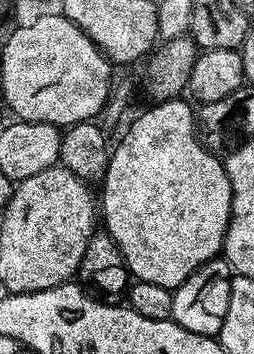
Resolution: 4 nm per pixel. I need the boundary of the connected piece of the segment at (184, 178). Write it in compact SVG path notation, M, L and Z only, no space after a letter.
M177 98L160 103L153 103L150 107L133 122L128 128L128 133L120 140L120 145L111 149L108 157L108 169L105 170L102 179L103 186L108 187L108 213L103 213L102 224L104 220L106 232L111 236L116 248L121 252L124 264L128 268L129 273L136 280L142 282L154 282L154 286L162 286L175 290L179 284L186 282L186 278L190 278L190 274L194 274L194 270L198 270L198 266L202 266L207 260L217 259L221 255L224 247L224 235L228 229L228 219L230 218L230 210L232 209L232 191L230 190L230 182L228 175L224 169L223 163L219 159L215 160L206 149L200 145L201 137L198 135L198 120L194 115L194 108L187 99Z

